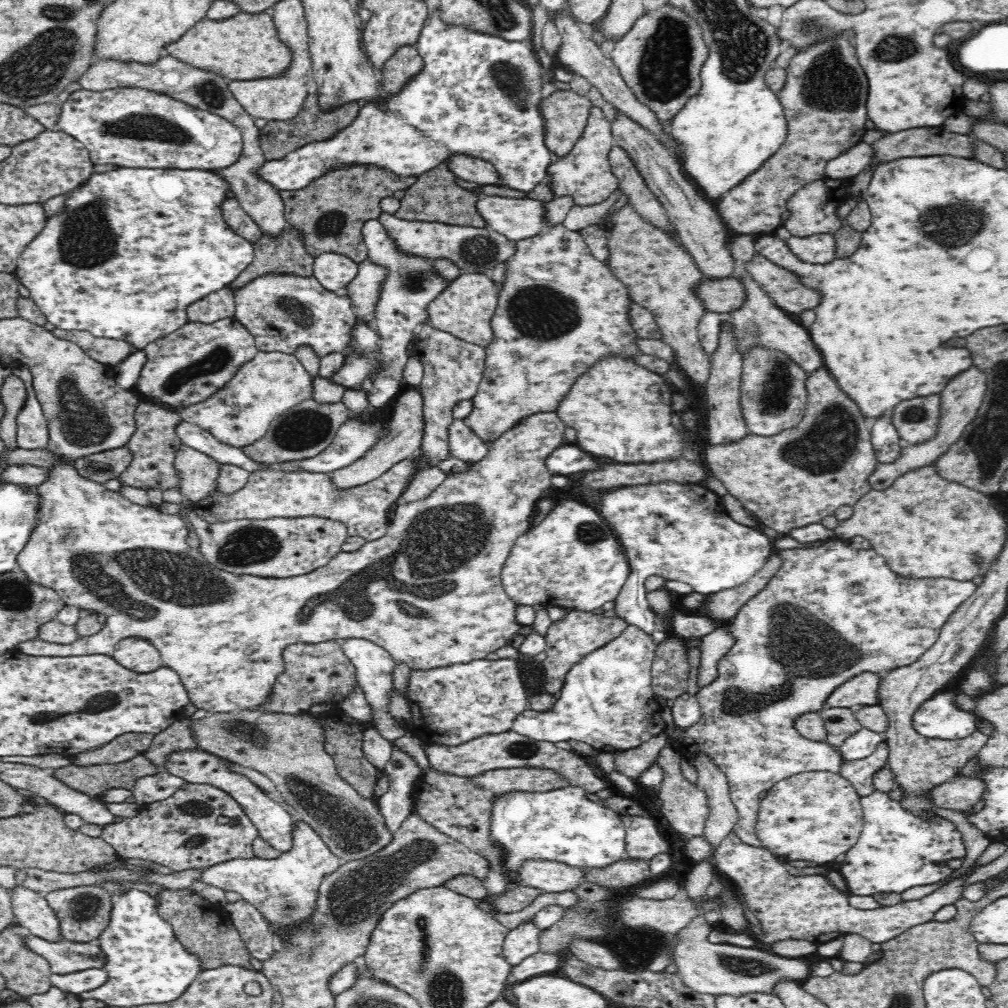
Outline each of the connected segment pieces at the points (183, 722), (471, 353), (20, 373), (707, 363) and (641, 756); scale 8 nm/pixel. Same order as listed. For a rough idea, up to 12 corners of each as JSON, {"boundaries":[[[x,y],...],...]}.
{"boundaries":[[[182,718],[154,735],[142,754],[160,769],[178,750],[200,749],[192,721]],[[423,324],[416,468],[450,455],[453,408],[476,393],[485,347]],[[26,364],[11,368],[26,389],[16,419],[16,444],[44,449],[48,425]],[[627,203],[606,232],[607,267],[653,314],[694,382],[712,356],[697,324],[704,277],[676,238]],[[666,732],[618,751],[614,769],[635,780],[667,743]]]}

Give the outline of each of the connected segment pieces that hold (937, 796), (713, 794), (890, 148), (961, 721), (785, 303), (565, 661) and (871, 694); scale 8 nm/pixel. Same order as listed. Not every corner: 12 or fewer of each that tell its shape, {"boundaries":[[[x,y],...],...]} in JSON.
{"boundaries":[[[957,775],[926,797],[968,817],[983,798],[982,777]],[[706,753],[693,758],[708,797],[704,838],[715,848],[738,823],[726,775]],[[942,126],[890,133],[872,144],[873,158],[973,158],[972,137]],[[938,692],[913,714],[926,738],[954,740],[977,730],[976,714]],[[756,253],[745,268],[776,305],[798,314],[817,290]],[[575,609],[545,636],[546,693],[569,669],[618,638],[618,617]],[[862,671],[838,686],[826,707],[876,705],[883,675]]]}

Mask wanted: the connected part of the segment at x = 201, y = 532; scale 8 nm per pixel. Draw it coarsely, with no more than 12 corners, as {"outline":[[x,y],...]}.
{"outline":[[183,510],[216,569],[291,578],[349,536],[318,516],[207,523]]}

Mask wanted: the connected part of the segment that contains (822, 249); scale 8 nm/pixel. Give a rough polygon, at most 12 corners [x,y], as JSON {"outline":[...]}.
{"outline":[[836,234],[791,236],[791,254],[819,265],[835,258]]}

